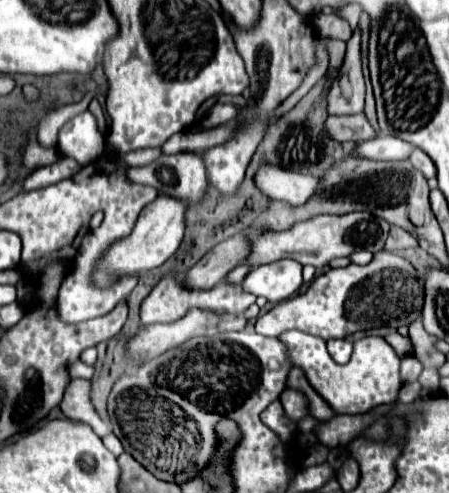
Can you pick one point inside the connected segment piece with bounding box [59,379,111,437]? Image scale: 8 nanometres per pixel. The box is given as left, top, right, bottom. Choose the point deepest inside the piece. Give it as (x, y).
(75, 404)

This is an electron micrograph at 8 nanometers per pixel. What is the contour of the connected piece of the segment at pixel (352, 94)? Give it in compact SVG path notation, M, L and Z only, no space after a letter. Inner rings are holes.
M353 29L351 39L347 41L347 55L341 75L333 81L329 89L327 109L329 115L355 115L363 113L365 99L365 81L361 71L361 31Z

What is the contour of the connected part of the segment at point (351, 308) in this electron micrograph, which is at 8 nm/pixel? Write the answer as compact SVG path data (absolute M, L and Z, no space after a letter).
M377 251L371 263L363 267L347 265L343 269L329 269L317 277L305 293L277 303L271 311L257 319L255 331L265 337L279 337L283 331L297 329L325 341L343 339L357 331L383 327L383 311L385 325L397 329L411 325L421 317L423 299L423 279L417 269L401 255Z

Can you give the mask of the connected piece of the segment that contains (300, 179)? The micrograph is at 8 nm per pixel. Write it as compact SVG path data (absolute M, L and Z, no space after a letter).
M261 165L255 177L255 185L269 199L285 201L289 205L303 205L315 191L319 179L305 177L303 173L289 173L289 169L277 169L277 165Z

